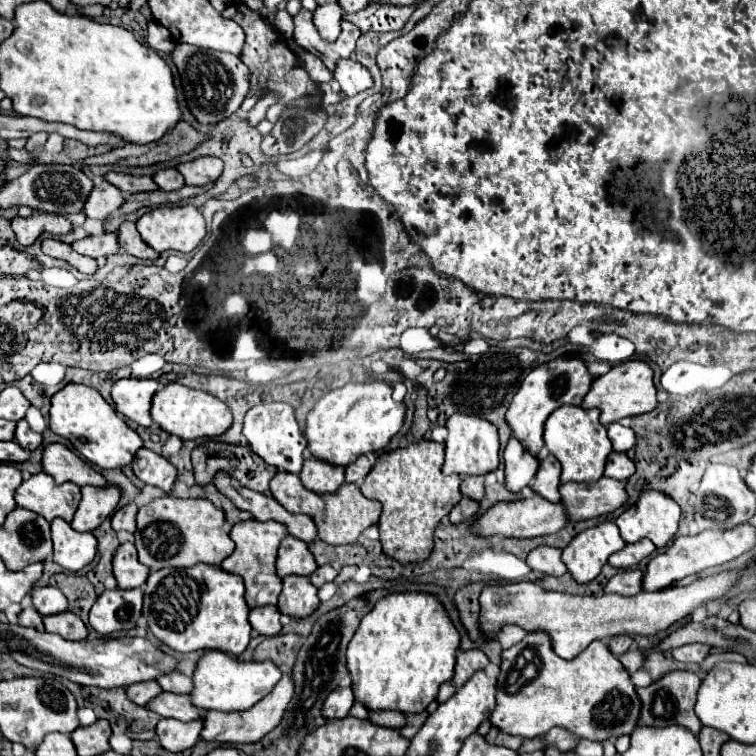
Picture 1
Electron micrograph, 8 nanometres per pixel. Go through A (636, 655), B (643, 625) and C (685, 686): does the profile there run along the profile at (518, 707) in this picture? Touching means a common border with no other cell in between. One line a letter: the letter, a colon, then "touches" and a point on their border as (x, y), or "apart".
A: touches (623, 665)
B: touches (556, 652)
C: touches (641, 706)

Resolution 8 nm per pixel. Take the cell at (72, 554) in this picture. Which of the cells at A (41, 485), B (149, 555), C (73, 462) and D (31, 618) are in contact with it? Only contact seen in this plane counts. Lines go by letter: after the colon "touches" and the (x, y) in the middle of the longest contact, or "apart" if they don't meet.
A: touches (61, 518)
B: apart
C: apart
D: apart

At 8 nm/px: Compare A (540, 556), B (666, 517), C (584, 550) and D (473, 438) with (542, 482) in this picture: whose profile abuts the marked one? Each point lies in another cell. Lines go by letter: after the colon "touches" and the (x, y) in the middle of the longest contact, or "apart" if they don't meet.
A: apart
B: apart
C: apart
D: apart

